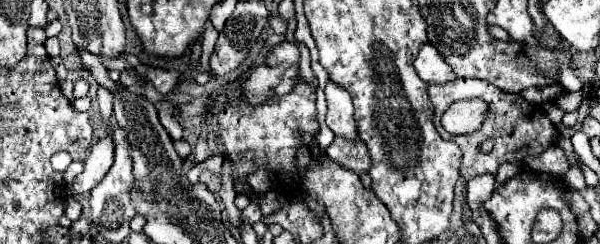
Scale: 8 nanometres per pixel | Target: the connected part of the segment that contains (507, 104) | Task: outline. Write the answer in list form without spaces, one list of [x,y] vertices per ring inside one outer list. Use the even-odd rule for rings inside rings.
[[[457,78],[455,84],[431,84],[429,86],[429,98],[433,102],[435,114],[433,114],[433,122],[437,132],[441,134],[443,140],[451,140],[455,142],[461,150],[463,150],[463,162],[461,162],[461,176],[465,180],[471,180],[475,176],[481,174],[495,174],[499,164],[503,162],[521,162],[525,156],[529,154],[541,154],[545,150],[545,146],[541,142],[549,142],[549,146],[553,146],[555,138],[557,138],[557,128],[551,124],[551,120],[547,118],[547,114],[543,112],[543,108],[533,106],[529,102],[525,102],[519,94],[509,94],[503,92],[499,88],[495,88],[493,84],[485,82],[485,80],[475,80],[475,78]],[[459,98],[481,98],[489,104],[489,116],[485,120],[485,124],[475,130],[473,134],[467,136],[451,136],[449,132],[443,130],[441,126],[441,114],[449,108],[451,102],[459,100]],[[485,138],[493,138],[495,140],[495,148],[489,154],[481,154],[479,152],[479,144]]]

